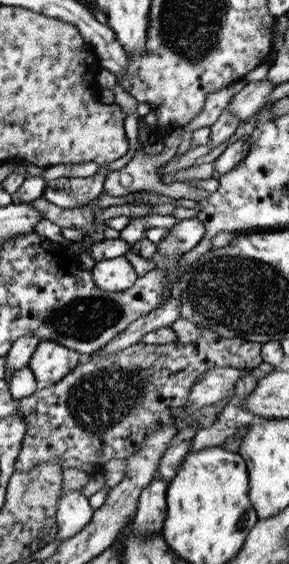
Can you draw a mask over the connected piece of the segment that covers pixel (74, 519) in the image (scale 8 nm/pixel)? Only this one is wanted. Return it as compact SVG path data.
M81 490L67 491L58 501L58 534L54 540L66 540L78 534L92 520L94 511Z

